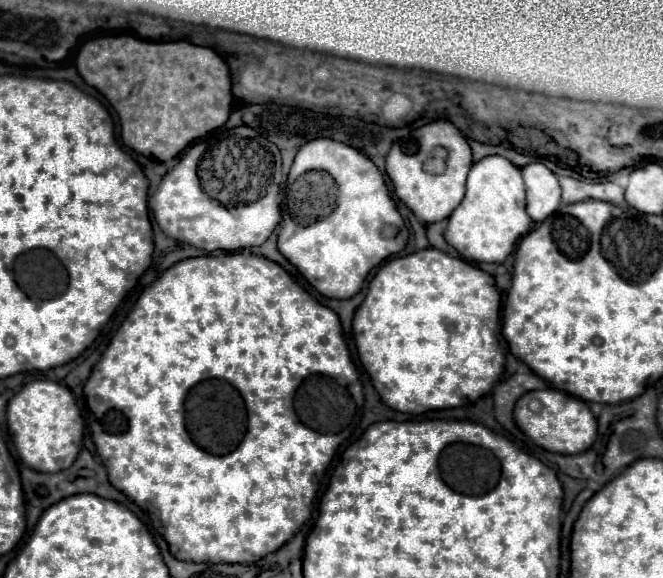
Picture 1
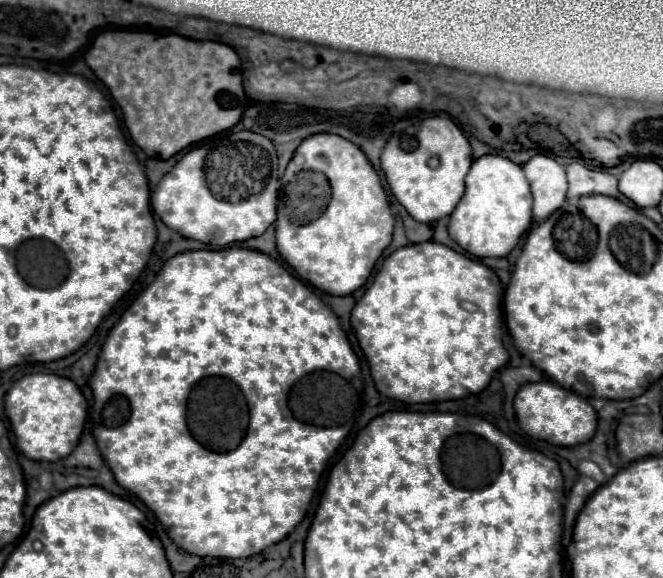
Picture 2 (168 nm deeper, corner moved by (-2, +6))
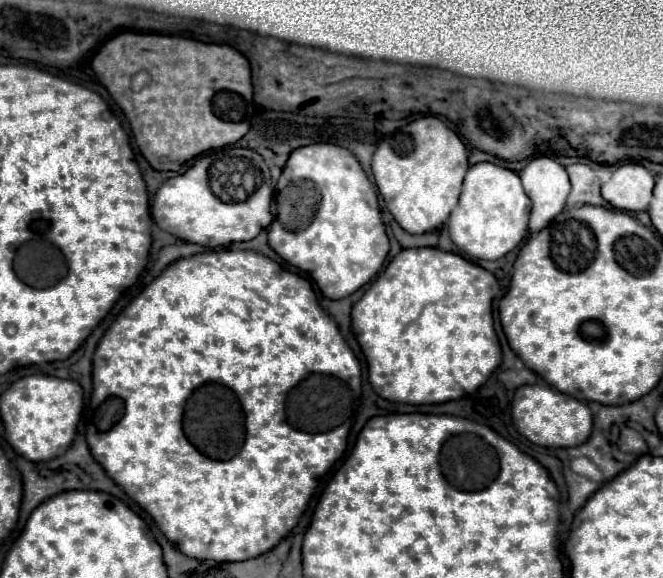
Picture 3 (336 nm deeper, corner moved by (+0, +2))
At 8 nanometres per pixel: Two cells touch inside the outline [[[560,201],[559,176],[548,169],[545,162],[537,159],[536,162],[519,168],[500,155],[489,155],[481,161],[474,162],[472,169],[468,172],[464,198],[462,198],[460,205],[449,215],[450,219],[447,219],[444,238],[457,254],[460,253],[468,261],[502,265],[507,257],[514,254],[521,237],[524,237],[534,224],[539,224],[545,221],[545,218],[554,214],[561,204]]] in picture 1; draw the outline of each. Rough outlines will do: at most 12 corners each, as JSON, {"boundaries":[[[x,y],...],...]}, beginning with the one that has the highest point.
{"boundaries":[[[474,162],[444,238],[502,265],[534,226],[521,168]],[[537,159],[521,168],[534,224],[561,204],[559,176]]]}

